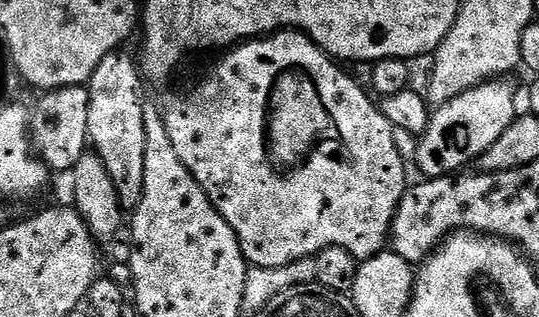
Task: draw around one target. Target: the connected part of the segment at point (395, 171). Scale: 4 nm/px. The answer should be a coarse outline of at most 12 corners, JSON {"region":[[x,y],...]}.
{"region":[[299,29],[162,108],[249,266],[385,252],[397,130]]}

